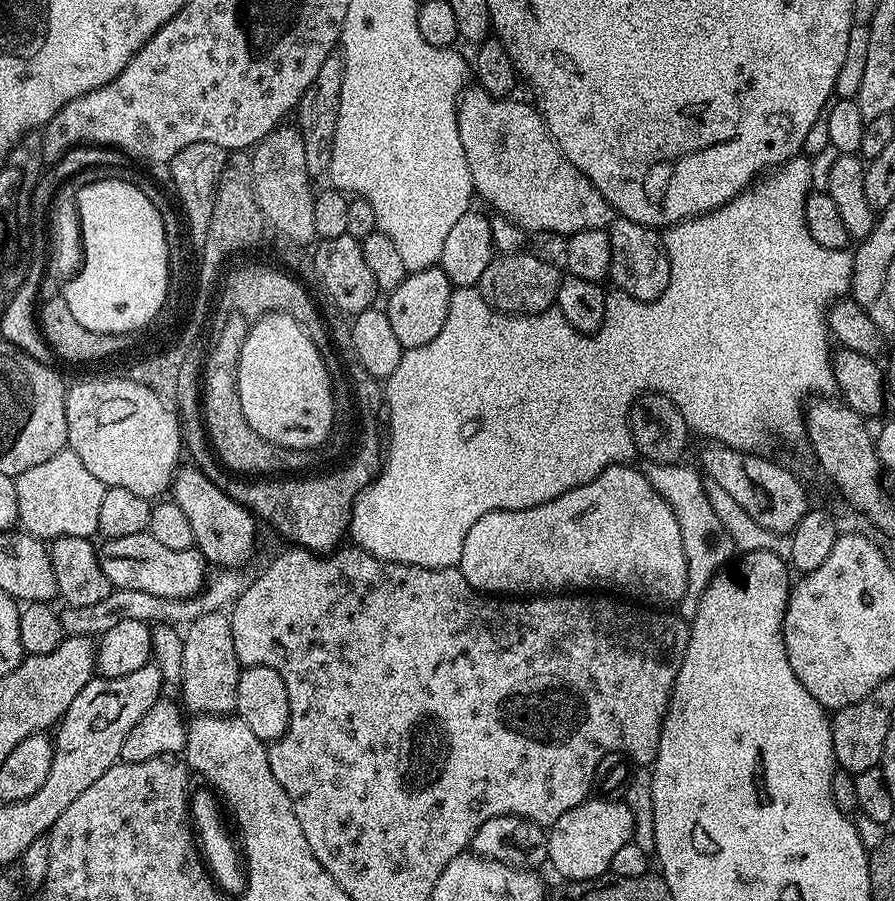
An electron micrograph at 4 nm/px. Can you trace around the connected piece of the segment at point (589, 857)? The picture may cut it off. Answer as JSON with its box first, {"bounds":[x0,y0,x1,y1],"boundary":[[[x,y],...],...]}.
{"bounds":[547,798,634,880],"boundary":[[[589,798],[583,800],[574,810],[566,810],[558,822],[550,825],[548,832],[548,859],[547,863],[558,875],[569,880],[595,880],[607,873],[612,866],[614,853],[621,847],[633,843],[632,831],[634,818],[630,814],[628,805],[620,798]]]}

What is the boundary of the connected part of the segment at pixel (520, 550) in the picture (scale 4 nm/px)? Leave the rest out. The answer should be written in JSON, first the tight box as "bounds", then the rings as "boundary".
{"bounds":[458,464,688,606],"boundary":[[[610,464],[598,478],[586,482],[586,486],[578,486],[550,502],[522,510],[482,514],[482,518],[470,526],[470,534],[466,534],[462,542],[458,567],[466,582],[481,594],[515,594],[520,598],[529,594],[564,594],[569,590],[603,590],[640,602],[661,600],[664,606],[685,599],[688,563],[678,518],[674,518],[674,510],[670,510],[666,498],[650,486],[643,471],[632,467],[636,466]]]}

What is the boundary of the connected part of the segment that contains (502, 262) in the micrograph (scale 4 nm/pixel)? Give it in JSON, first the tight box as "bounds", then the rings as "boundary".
{"bounds":[478,250,562,316],"boundary":[[[517,250],[497,255],[486,266],[478,285],[478,295],[495,312],[504,312],[508,316],[533,316],[549,311],[556,303],[562,272],[548,260],[540,256],[531,256],[525,250]]]}

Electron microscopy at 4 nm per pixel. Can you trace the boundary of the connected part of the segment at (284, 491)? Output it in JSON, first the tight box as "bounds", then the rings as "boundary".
{"bounds":[206,450,382,554],"boundary":[[[357,450],[351,453],[351,460],[345,468],[340,468],[337,472],[328,472],[325,476],[308,474],[303,478],[288,478],[292,480],[276,480],[280,478],[251,480],[241,478],[221,466],[220,468],[208,468],[206,478],[210,478],[210,482],[214,482],[214,486],[218,486],[218,490],[222,490],[222,494],[234,498],[234,502],[238,502],[243,508],[249,509],[261,525],[269,524],[274,531],[281,532],[288,539],[289,545],[304,548],[307,552],[327,554],[337,551],[342,544],[340,539],[349,535],[352,508],[356,505],[356,499],[379,476],[382,467],[382,456],[362,456]]]}

